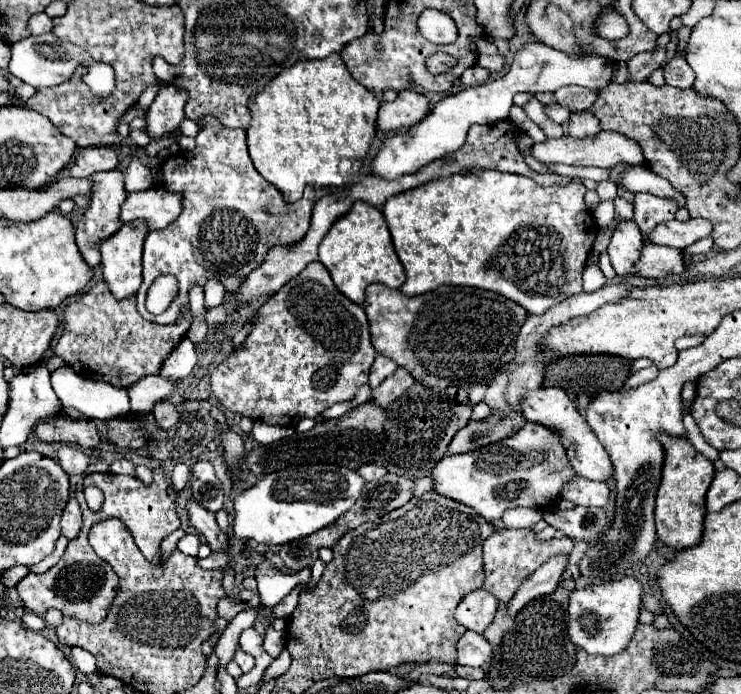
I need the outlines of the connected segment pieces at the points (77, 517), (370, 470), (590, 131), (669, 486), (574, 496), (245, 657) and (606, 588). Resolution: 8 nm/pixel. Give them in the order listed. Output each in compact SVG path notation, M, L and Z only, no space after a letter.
M72 496L72 500L68 502L68 506L62 514L62 536L66 536L68 540L74 540L78 536L80 528L82 528L82 512L80 512L78 502Z
M364 464L364 466L360 466L360 470L356 470L366 482L370 482L370 480L378 480L378 478L382 478L384 474L386 474L386 470L382 468L382 466L376 466L376 464Z
M590 110L574 112L570 116L568 136L572 136L572 138L590 138L590 136L596 136L598 132L600 132L600 122L596 118L592 118Z
M666 432L656 434L664 448L664 468L662 480L656 494L656 532L658 538L674 550L690 548L702 538L702 522L706 516L706 490L714 478L712 462L698 454L686 438L672 438Z
M572 476L562 490L562 498L578 506L604 508L608 504L608 496L610 496L610 490L604 482L592 482L582 476Z
M242 650L236 652L234 660L236 660L236 664L242 668L242 672L250 672L250 670L254 668L254 656L250 656L250 654L242 652Z
M622 578L612 584L590 584L582 590L574 590L570 594L570 606L568 606L570 642L576 648L586 650L588 654L612 656L624 650L628 640L634 636L638 624L642 592L644 588L636 578Z

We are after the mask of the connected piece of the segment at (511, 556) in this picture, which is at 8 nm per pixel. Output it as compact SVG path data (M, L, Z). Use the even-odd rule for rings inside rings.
M496 530L490 538L484 540L484 584L482 588L496 596L502 604L508 604L520 584L540 566L544 564L550 556L554 554L570 554L574 542L570 538L552 538L552 540L540 540L534 532L530 530Z

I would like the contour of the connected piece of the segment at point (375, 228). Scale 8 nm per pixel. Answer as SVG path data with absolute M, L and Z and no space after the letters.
M356 204L348 216L336 220L334 228L328 230L324 240L320 242L320 262L330 272L336 288L354 304L364 304L366 288L374 282L386 284L390 288L400 288L406 280L404 266L400 264L386 220L378 208L368 208L368 204Z

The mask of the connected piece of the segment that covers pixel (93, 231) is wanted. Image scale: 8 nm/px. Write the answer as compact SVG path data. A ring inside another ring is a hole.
M120 170L106 172L106 174L96 174L92 176L94 190L92 190L92 200L90 206L86 208L84 216L76 222L76 244L84 256L84 260L94 262L94 268L100 264L100 244L116 234L124 222L120 222L120 204L126 200L126 190L124 190L124 174Z

